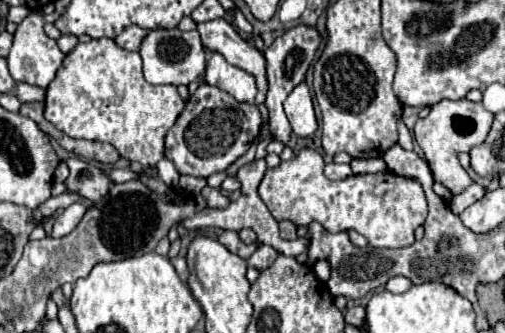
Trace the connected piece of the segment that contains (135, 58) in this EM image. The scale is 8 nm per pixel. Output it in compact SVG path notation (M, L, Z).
M113 39L79 43L47 87L45 119L73 139L111 143L127 161L155 165L165 157L165 133L173 127L185 101L175 85L151 85L141 71L141 55L125 51Z

